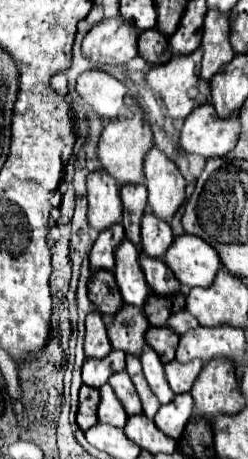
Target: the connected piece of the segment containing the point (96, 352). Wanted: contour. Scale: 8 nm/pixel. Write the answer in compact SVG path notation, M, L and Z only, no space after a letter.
M89 313L85 321L87 333L85 333L85 355L91 359L103 359L111 351L107 329L99 313Z

